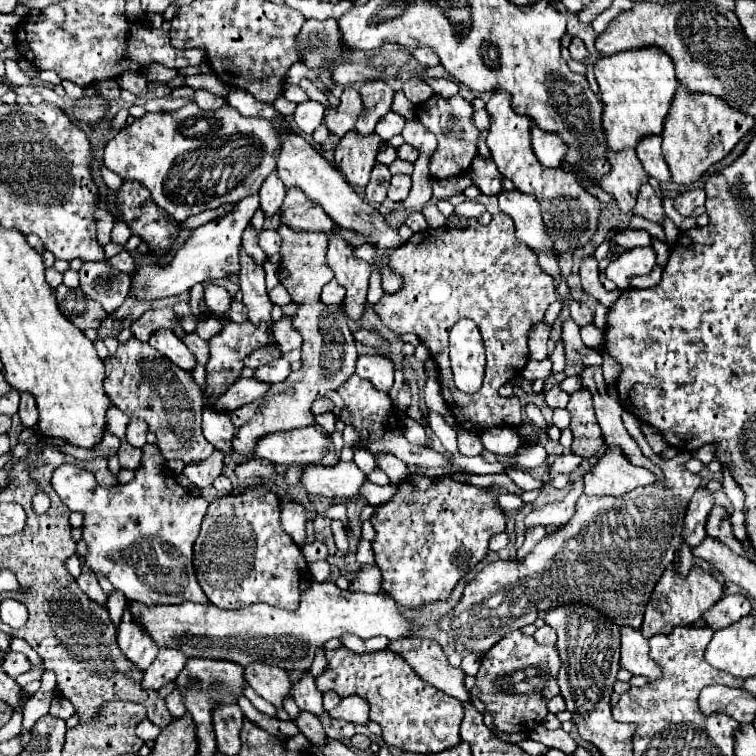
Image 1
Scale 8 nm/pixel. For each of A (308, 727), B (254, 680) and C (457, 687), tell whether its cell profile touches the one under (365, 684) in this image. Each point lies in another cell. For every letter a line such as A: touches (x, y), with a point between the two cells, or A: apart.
A: apart
B: apart
C: touches (425, 679)

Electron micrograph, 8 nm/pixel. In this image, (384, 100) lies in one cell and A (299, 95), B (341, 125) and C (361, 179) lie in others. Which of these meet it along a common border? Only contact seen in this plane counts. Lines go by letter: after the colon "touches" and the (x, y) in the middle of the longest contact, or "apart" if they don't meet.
A: apart
B: touches (362, 110)
C: touches (363, 133)

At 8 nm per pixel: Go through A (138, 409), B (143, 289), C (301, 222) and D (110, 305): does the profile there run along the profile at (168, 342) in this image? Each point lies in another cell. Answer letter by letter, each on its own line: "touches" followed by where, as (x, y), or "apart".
A: touches (168, 358)
B: apart
C: apart
D: apart

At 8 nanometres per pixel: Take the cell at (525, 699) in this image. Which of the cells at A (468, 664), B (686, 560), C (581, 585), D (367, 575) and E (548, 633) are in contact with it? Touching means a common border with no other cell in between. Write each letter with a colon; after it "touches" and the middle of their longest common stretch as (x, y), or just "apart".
A: touches (479, 666)
B: apart
C: touches (498, 640)
D: apart
E: touches (541, 643)

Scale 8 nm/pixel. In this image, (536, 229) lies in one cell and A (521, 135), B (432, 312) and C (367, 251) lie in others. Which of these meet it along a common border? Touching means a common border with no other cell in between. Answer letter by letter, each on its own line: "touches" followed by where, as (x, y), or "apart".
A: touches (542, 217)
B: touches (515, 233)
C: apart

